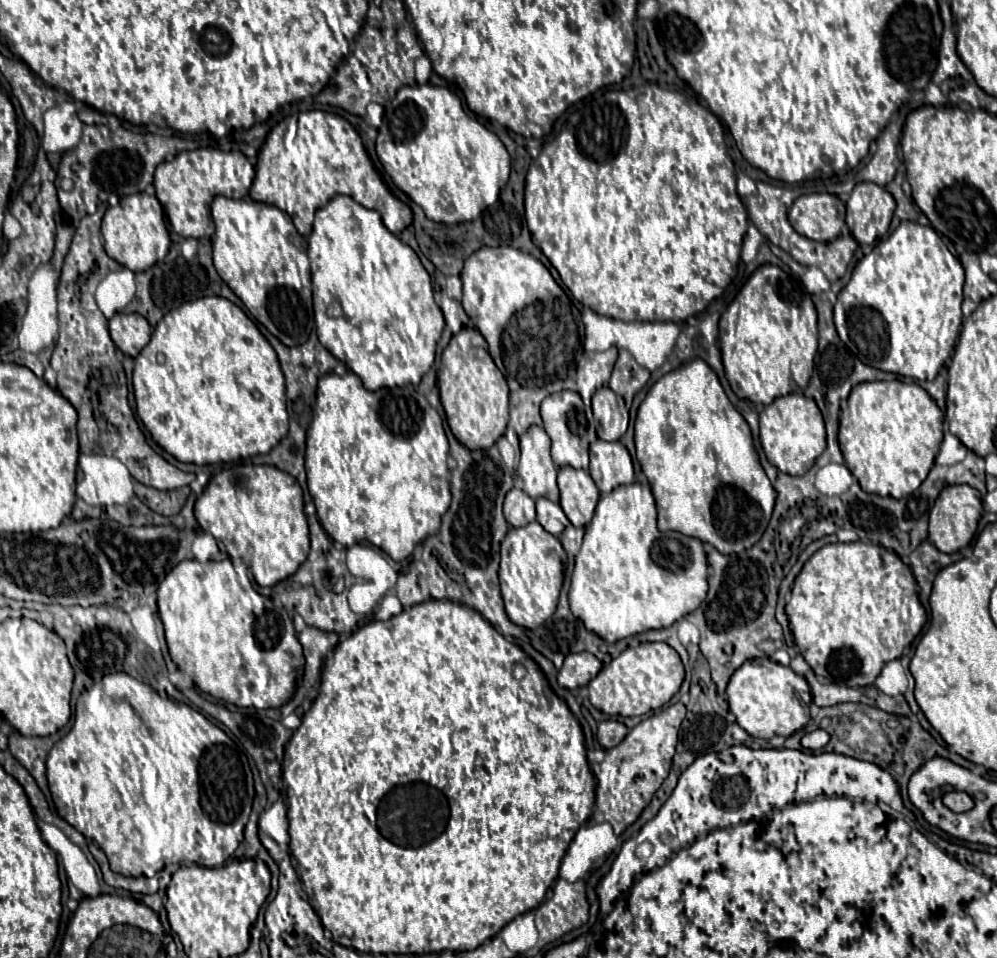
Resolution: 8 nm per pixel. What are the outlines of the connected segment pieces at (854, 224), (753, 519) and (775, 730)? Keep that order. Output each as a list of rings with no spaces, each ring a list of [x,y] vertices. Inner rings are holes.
[[[859,182],[847,200],[847,226],[859,244],[875,244],[887,234],[893,210],[895,200],[885,188]]]
[[[701,358],[661,376],[647,392],[635,418],[635,456],[657,502],[659,530],[677,530],[713,544],[721,554],[739,554],[757,544],[771,520],[777,492],[771,486],[753,446],[745,418],[729,402],[717,374]]]
[[[769,658],[747,660],[741,668],[733,672],[727,686],[729,710],[735,714],[737,724],[755,738],[791,736],[809,722],[811,694],[809,684],[803,676],[795,674],[789,666],[781,666]]]

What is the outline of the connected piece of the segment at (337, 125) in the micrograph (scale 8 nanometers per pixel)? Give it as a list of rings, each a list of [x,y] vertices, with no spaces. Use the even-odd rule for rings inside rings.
[[[309,110],[283,119],[269,132],[255,168],[257,174],[249,196],[287,212],[303,236],[311,234],[315,210],[337,194],[347,194],[365,208],[377,210],[393,234],[401,234],[413,220],[411,208],[389,192],[373,168],[357,130],[331,112]],[[276,132],[284,132],[284,137]]]

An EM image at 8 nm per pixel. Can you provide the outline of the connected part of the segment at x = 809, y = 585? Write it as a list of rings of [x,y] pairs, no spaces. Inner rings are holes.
[[[861,540],[819,548],[795,578],[785,614],[813,672],[853,688],[871,686],[885,662],[899,658],[927,620],[911,568],[895,552]]]

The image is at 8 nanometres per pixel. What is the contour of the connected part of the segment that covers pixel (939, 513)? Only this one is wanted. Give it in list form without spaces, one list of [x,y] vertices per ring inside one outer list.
[[[947,486],[939,498],[935,500],[931,514],[929,514],[929,540],[935,544],[937,550],[953,554],[965,546],[969,546],[975,538],[977,524],[981,518],[981,494],[971,486]]]

